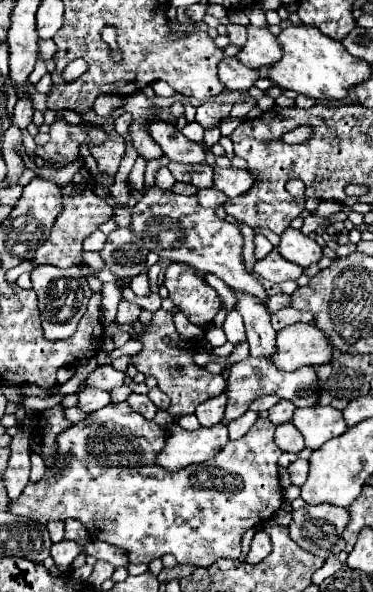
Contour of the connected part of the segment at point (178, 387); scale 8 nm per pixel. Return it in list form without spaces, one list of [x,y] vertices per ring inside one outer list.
[[[155,311],[153,313],[153,323],[151,325],[141,325],[139,321],[133,325],[133,327],[145,327],[147,333],[143,337],[135,337],[133,339],[139,339],[143,343],[143,351],[135,357],[131,357],[131,361],[137,365],[137,369],[145,375],[153,375],[159,383],[159,389],[163,393],[169,395],[171,399],[171,405],[167,409],[167,413],[173,417],[173,421],[177,421],[179,417],[183,415],[191,415],[195,413],[195,407],[199,403],[203,403],[203,399],[211,399],[211,395],[219,395],[219,391],[223,391],[225,387],[225,379],[223,375],[213,375],[209,371],[205,371],[203,367],[197,367],[193,363],[193,351],[181,351],[181,349],[175,349],[175,347],[167,347],[163,345],[163,339],[169,337],[173,341],[181,341],[179,335],[175,333],[175,325],[173,325],[173,315],[171,311]]]

